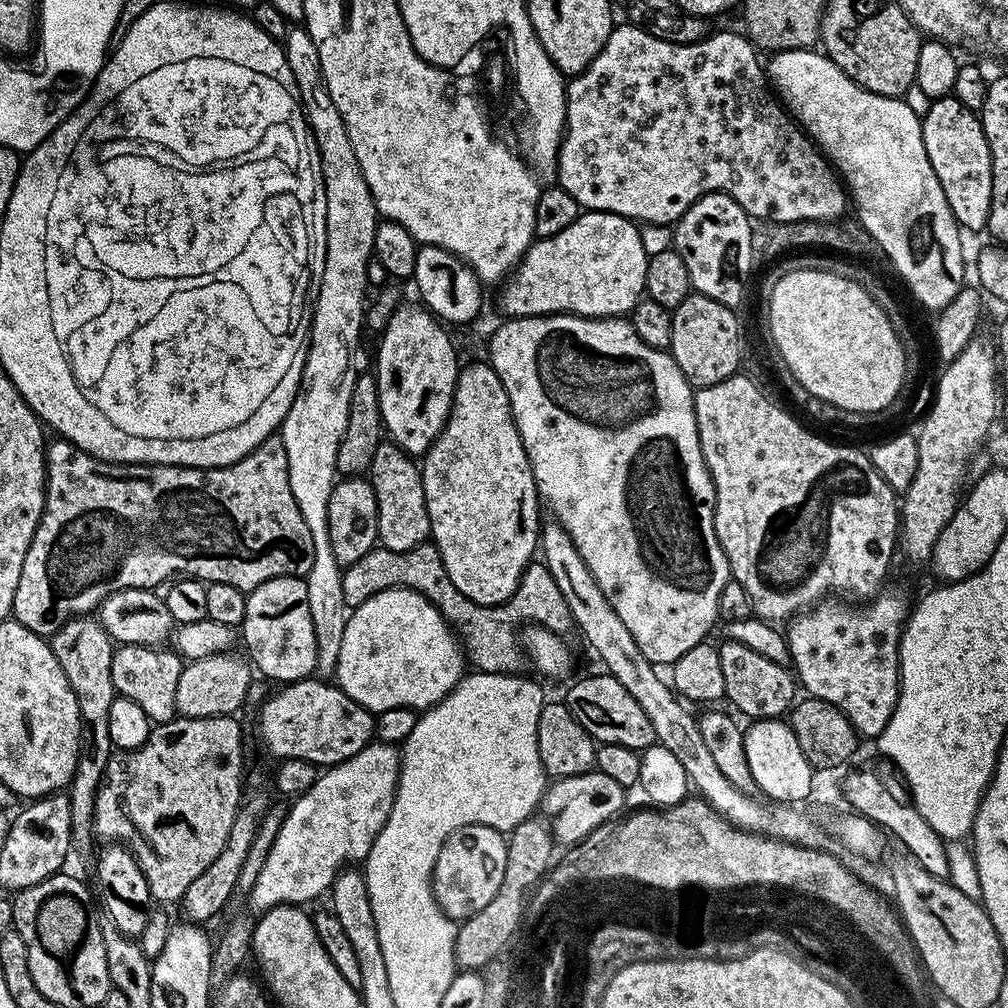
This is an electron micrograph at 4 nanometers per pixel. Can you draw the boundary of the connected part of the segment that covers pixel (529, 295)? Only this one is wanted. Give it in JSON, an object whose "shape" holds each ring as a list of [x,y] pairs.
{"shape":[[[581,211],[576,221],[571,226],[566,226],[566,230],[562,230],[562,234],[554,234],[554,238],[536,240],[530,245],[528,253],[520,259],[499,289],[500,304],[505,312],[503,315],[508,318],[557,314],[597,318],[623,317],[631,313],[645,295],[648,257],[642,246],[640,228],[633,221],[613,212]]]}

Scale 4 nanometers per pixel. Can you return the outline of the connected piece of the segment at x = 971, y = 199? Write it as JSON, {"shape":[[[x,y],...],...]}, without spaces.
{"shape":[[[949,94],[927,105],[928,113],[922,116],[922,142],[926,146],[926,158],[930,158],[930,166],[934,166],[934,174],[938,174],[938,182],[942,182],[942,194],[946,194],[946,202],[954,214],[956,223],[965,233],[984,232],[990,218],[992,205],[992,155],[986,142],[984,128],[980,125],[980,117],[970,111],[956,97]]]}

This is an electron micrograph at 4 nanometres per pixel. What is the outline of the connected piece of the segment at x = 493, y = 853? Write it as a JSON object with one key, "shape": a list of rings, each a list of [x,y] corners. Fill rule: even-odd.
{"shape":[[[471,825],[460,834],[462,846],[444,846],[436,859],[433,892],[449,917],[465,920],[490,904],[503,884],[507,864],[507,841],[496,828]]]}

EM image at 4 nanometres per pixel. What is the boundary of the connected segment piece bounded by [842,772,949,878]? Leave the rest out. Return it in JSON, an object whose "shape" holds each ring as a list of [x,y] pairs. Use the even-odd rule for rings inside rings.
{"shape":[[[856,772],[851,777],[843,779],[843,799],[853,804],[851,806],[857,813],[864,816],[868,820],[872,820],[881,829],[893,832],[902,843],[905,849],[910,850],[911,855],[930,874],[941,878],[949,875],[947,866],[947,854],[945,852],[945,841],[928,825],[922,816],[913,807],[913,802],[906,795],[903,787],[895,788],[888,780],[883,780],[874,772],[868,772],[865,776]]]}

